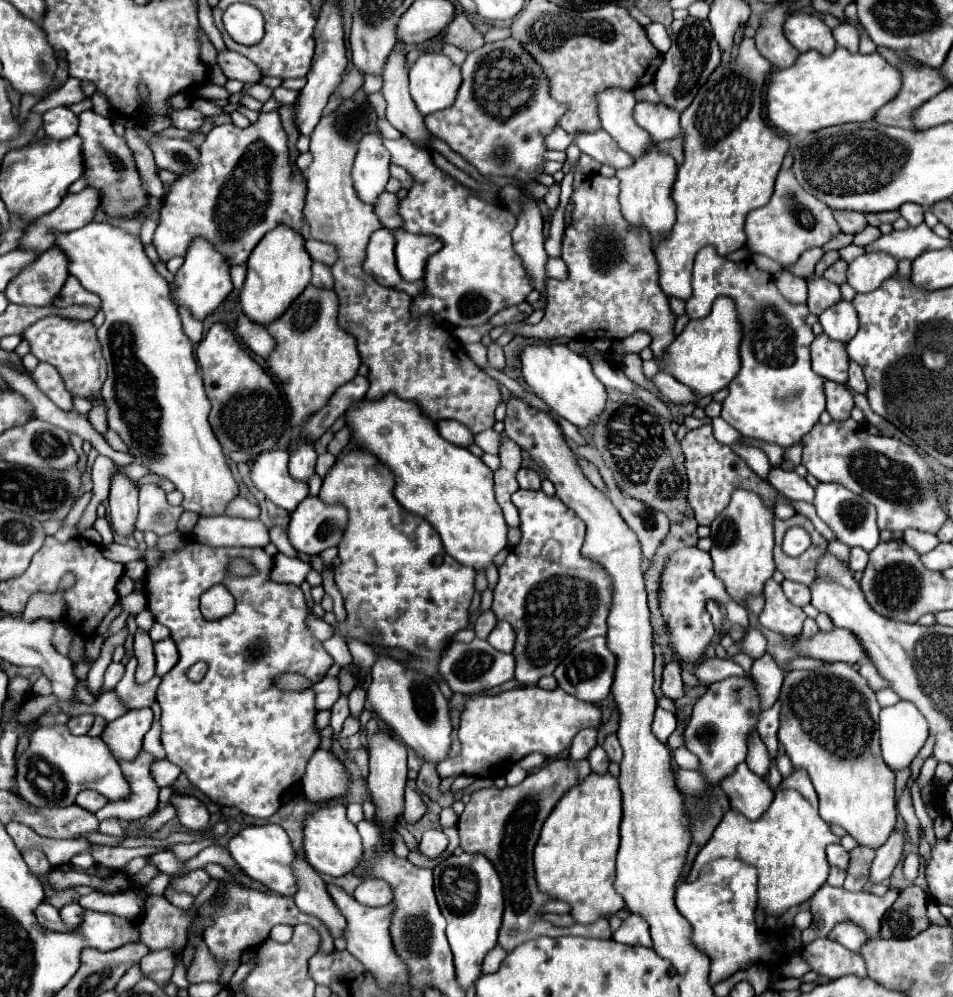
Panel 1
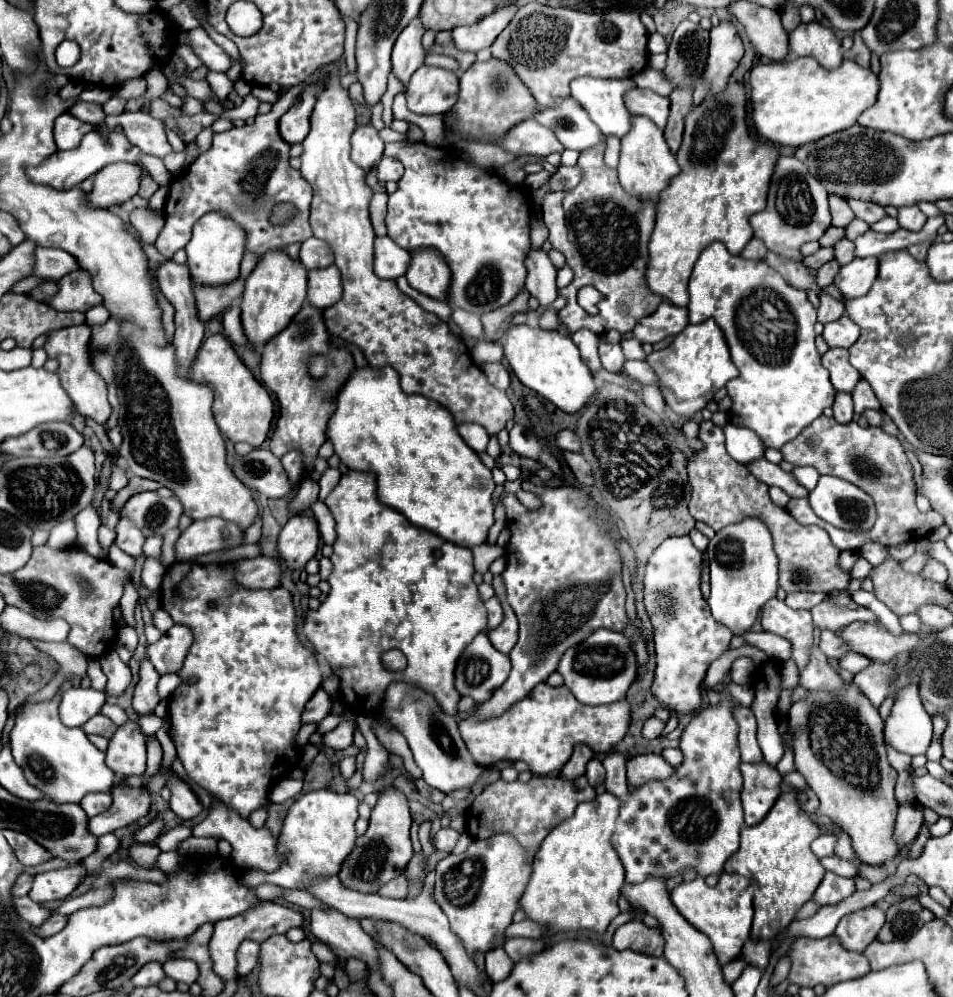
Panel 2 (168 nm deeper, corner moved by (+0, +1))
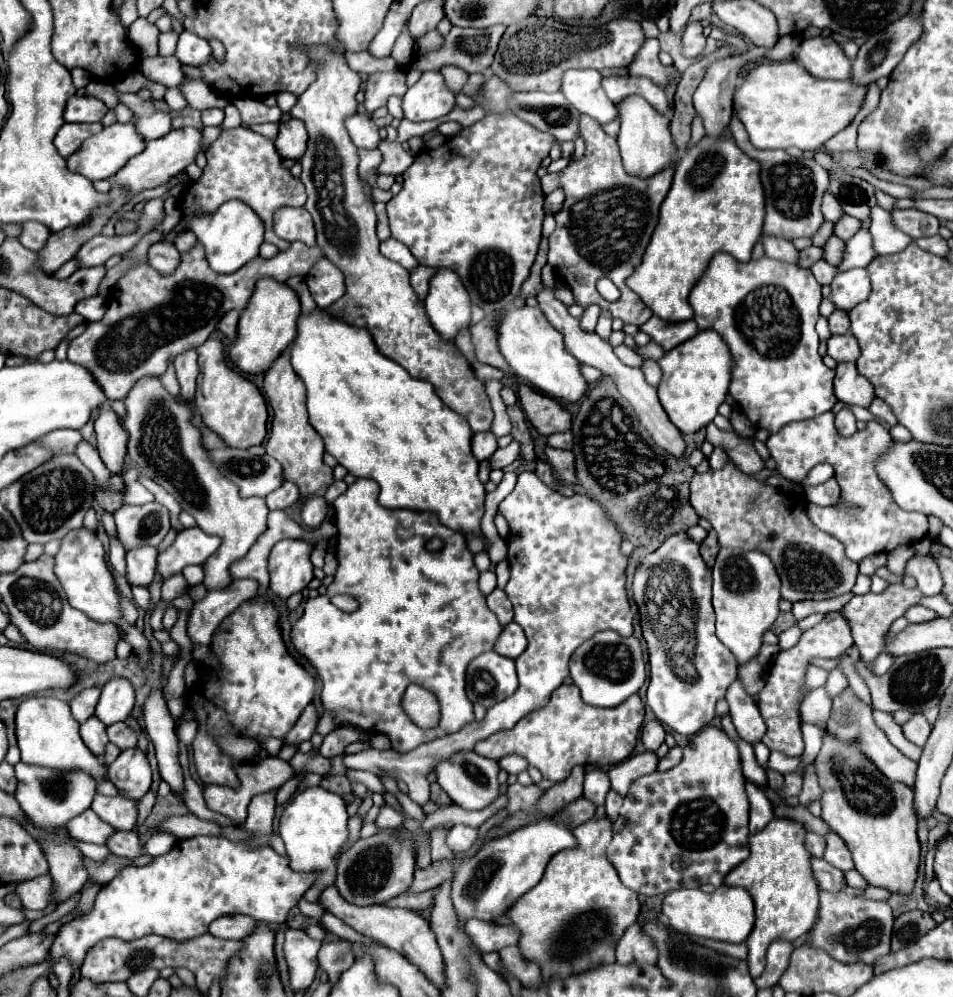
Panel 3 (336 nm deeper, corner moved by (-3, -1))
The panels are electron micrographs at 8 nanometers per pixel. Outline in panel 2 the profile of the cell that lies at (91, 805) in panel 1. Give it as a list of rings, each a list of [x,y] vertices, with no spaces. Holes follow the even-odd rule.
[[[89,793],[81,799],[79,805],[87,813],[87,817],[95,817],[95,815],[99,815],[111,807],[111,803],[113,803],[111,799],[113,799],[111,793]]]

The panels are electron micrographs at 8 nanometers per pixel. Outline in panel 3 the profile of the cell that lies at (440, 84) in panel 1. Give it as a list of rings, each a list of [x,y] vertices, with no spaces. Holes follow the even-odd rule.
[[[426,71],[404,95],[404,117],[408,121],[428,121],[448,115],[456,105],[456,93],[444,83],[440,71]]]

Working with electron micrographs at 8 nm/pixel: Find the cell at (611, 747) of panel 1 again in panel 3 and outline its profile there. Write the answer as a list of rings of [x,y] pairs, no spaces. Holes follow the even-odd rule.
[[[614,789],[608,791],[608,795],[606,795],[606,815],[608,815],[608,819],[614,821],[618,817],[618,811],[620,811],[622,801],[624,801],[624,797],[620,797]]]

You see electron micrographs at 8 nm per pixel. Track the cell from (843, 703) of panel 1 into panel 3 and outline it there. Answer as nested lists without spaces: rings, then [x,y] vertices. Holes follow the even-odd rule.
[[[828,731],[824,733],[822,749],[812,765],[822,789],[822,819],[848,845],[856,871],[868,885],[884,887],[890,893],[910,893],[920,863],[912,789],[884,777],[854,743],[840,741]]]

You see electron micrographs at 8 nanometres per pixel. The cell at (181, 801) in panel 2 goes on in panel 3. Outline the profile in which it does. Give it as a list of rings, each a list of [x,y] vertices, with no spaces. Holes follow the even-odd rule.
[[[160,687],[152,689],[144,703],[144,725],[146,725],[146,735],[154,745],[162,779],[170,785],[172,793],[182,799],[184,771],[178,761],[178,739],[174,735],[174,717],[166,707]]]

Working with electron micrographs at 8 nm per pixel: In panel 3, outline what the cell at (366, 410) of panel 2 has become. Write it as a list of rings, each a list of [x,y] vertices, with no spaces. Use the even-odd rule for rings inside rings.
[[[322,309],[300,317],[298,337],[292,345],[292,367],[306,385],[310,425],[322,435],[326,451],[354,477],[374,479],[380,485],[378,503],[382,507],[430,511],[448,529],[482,537],[480,519],[486,489],[478,479],[478,461],[470,453],[472,431],[464,417],[440,401],[430,383],[410,377],[404,367],[384,357],[366,329],[336,321]]]

